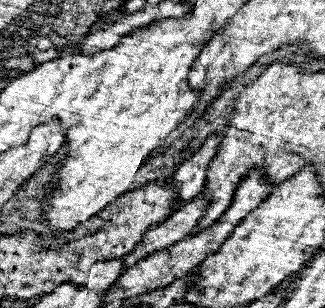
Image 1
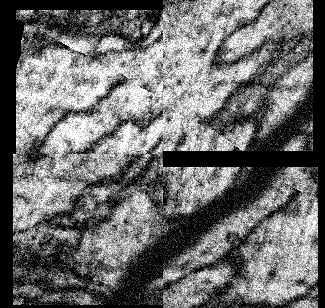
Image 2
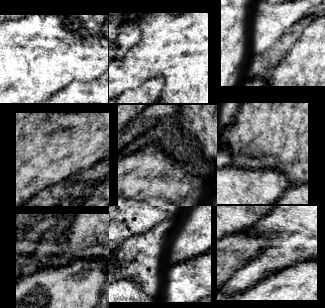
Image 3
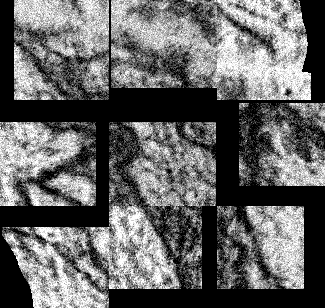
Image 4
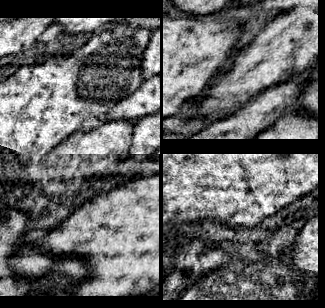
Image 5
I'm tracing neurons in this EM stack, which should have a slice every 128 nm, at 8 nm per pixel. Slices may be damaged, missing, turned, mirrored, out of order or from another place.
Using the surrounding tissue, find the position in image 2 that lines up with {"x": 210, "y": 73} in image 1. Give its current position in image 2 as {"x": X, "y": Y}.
{"x": 220, "y": 84}

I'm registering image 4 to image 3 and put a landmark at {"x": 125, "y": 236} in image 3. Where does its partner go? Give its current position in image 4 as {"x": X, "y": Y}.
{"x": 264, "y": 144}

